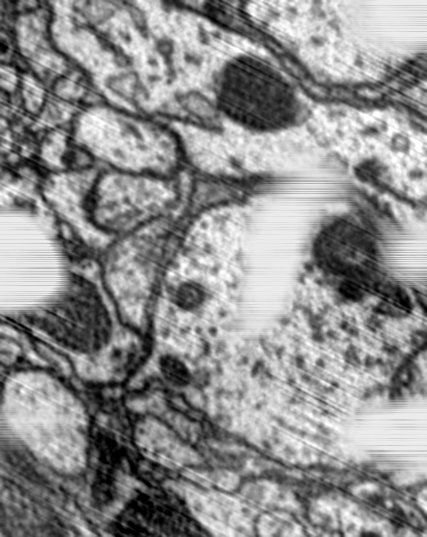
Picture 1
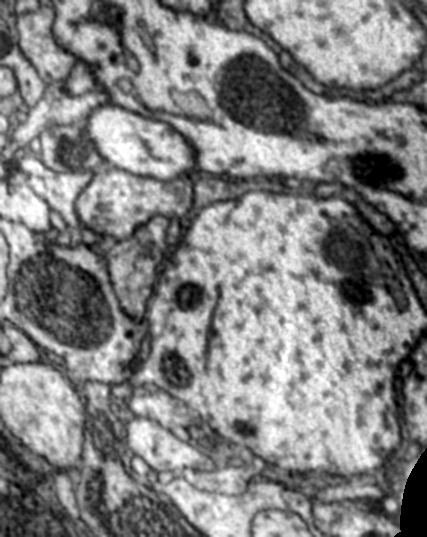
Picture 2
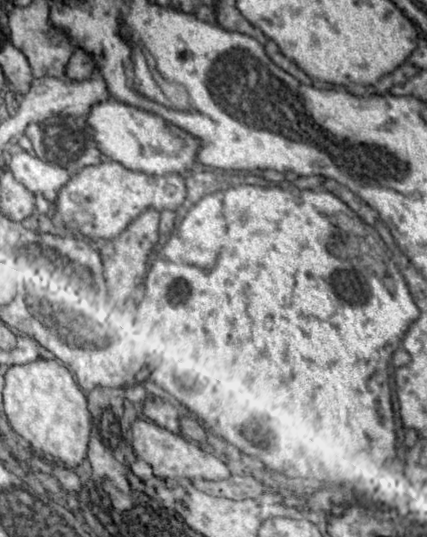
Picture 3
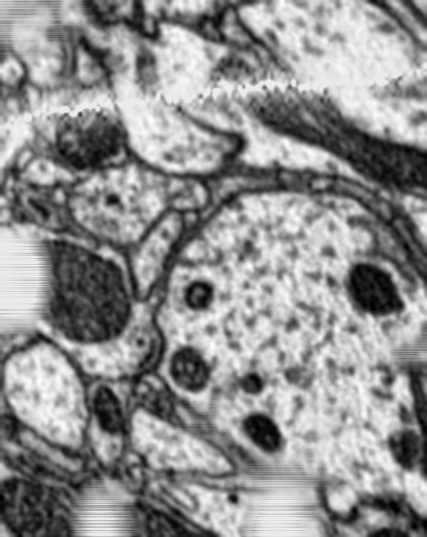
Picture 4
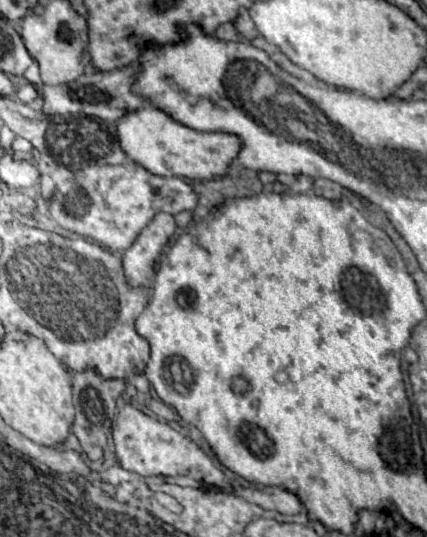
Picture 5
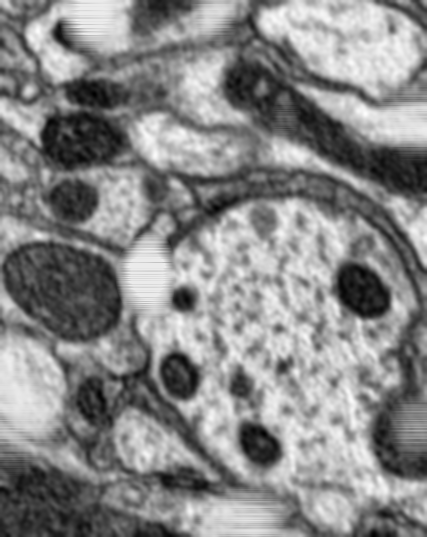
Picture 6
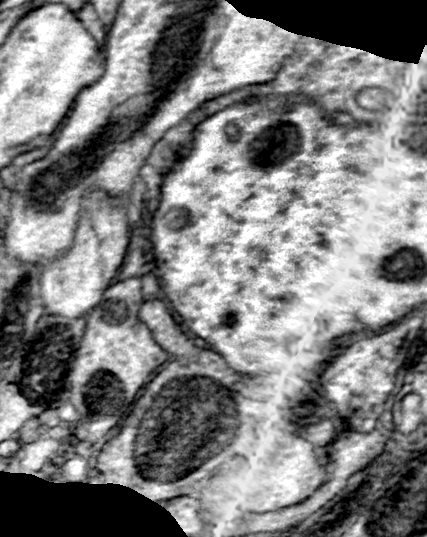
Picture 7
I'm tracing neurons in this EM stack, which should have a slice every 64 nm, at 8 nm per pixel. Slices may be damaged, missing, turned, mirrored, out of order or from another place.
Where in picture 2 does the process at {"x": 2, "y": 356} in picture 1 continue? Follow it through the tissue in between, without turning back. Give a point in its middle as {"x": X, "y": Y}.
{"x": 0, "y": 340}

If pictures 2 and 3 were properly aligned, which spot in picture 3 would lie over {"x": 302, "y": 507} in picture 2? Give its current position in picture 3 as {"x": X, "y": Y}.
{"x": 312, "y": 512}

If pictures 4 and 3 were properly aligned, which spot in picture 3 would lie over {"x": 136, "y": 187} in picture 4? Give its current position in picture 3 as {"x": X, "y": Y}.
{"x": 115, "y": 185}

